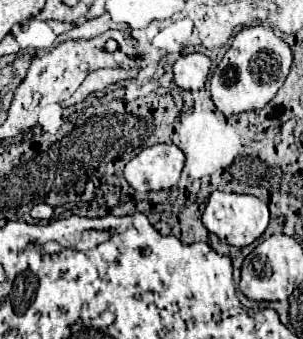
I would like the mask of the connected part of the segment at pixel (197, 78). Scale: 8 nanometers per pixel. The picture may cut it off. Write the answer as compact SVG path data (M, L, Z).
M191 53L187 57L181 57L173 65L177 87L187 89L187 91L195 91L197 85L205 85L209 67L211 67L211 59L207 55Z

